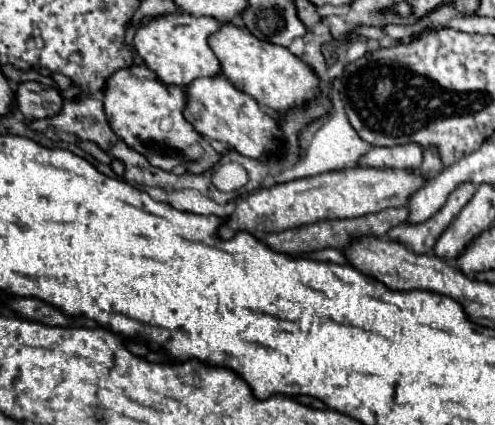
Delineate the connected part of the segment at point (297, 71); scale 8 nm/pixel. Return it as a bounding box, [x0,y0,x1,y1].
[208,23,318,113]

